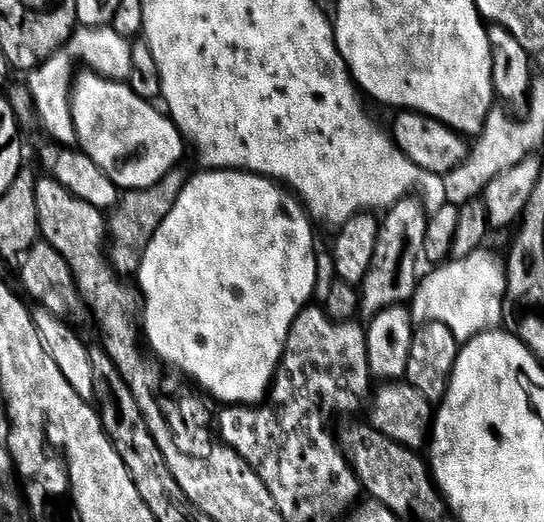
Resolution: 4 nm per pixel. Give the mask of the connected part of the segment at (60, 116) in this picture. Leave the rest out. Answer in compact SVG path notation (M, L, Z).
M79 26L66 44L63 51L57 56L51 56L44 64L38 65L34 76L28 80L30 93L34 95L34 106L37 115L51 132L53 139L59 145L70 146L75 143L74 110L72 107L72 81L75 79L74 60L87 64L89 71L96 76L103 76L105 80L129 81L132 70L131 41L125 36L116 34L113 26Z

